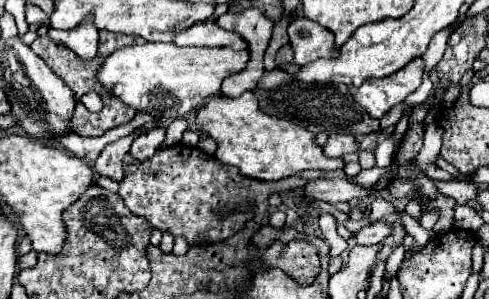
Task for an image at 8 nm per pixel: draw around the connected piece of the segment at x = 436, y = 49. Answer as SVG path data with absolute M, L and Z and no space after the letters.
M456 20L451 26L447 27L447 30L441 30L439 34L433 36L427 52L423 54L423 62L425 62L425 74L429 74L433 70L433 66L441 60L443 52L445 52L445 44L447 44L447 38L451 34L451 30L455 30L459 27L459 22Z

